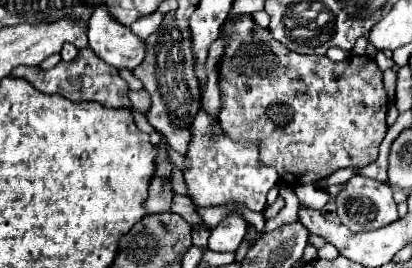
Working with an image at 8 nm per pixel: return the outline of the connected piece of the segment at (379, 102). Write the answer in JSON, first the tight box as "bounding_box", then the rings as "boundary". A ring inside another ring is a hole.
{"bounding_box":[218,16,388,186],"boundary":[[[252,16],[236,18],[234,24],[226,26],[226,34],[228,34],[228,44],[226,44],[226,54],[224,54],[224,60],[222,60],[222,110],[220,110],[218,120],[220,120],[222,130],[230,136],[232,142],[244,142],[244,144],[256,142],[260,162],[264,166],[276,168],[282,182],[288,184],[288,186],[312,184],[314,180],[326,178],[326,176],[330,176],[332,172],[336,172],[340,168],[360,168],[360,166],[366,166],[366,164],[370,164],[378,158],[378,146],[380,146],[380,142],[382,142],[382,138],[388,130],[388,126],[386,126],[388,96],[386,96],[384,82],[382,82],[382,70],[378,68],[378,64],[372,58],[368,58],[368,56],[350,56],[342,62],[332,62],[326,56],[302,56],[302,54],[296,54],[296,52],[290,52],[290,50],[286,50],[286,54],[284,54],[284,46],[272,38],[270,30],[260,28],[252,20]]]}

